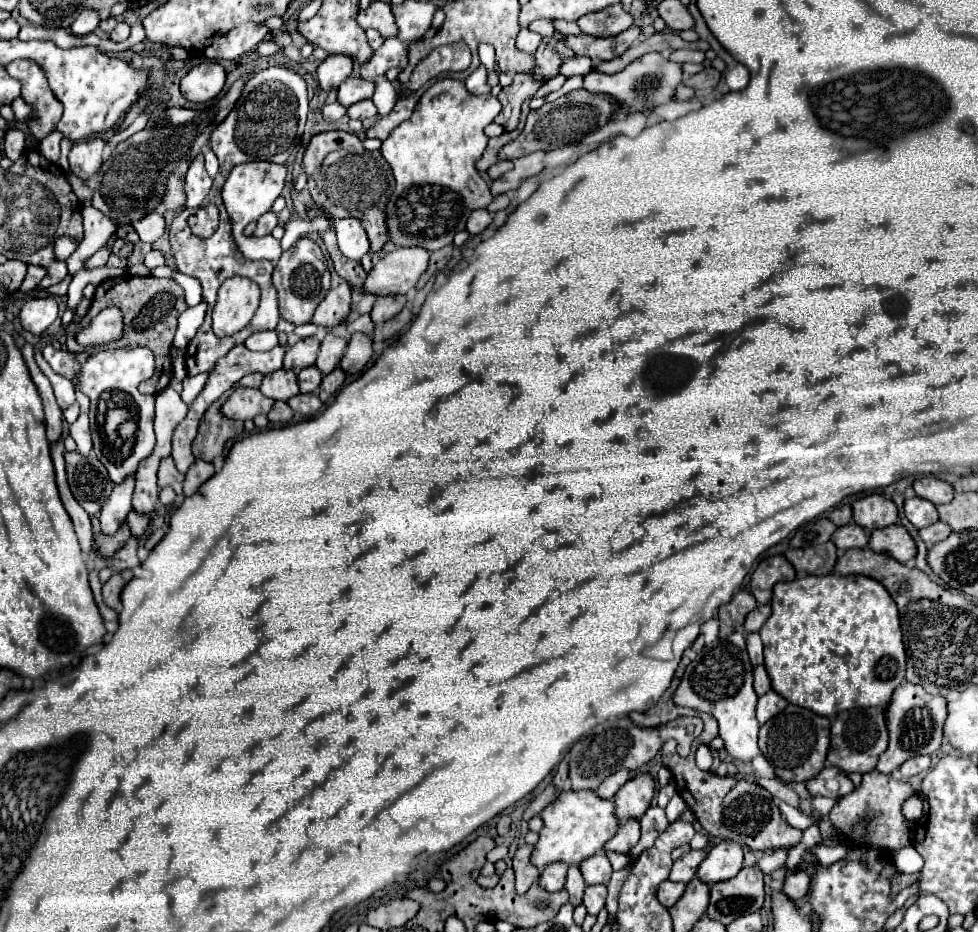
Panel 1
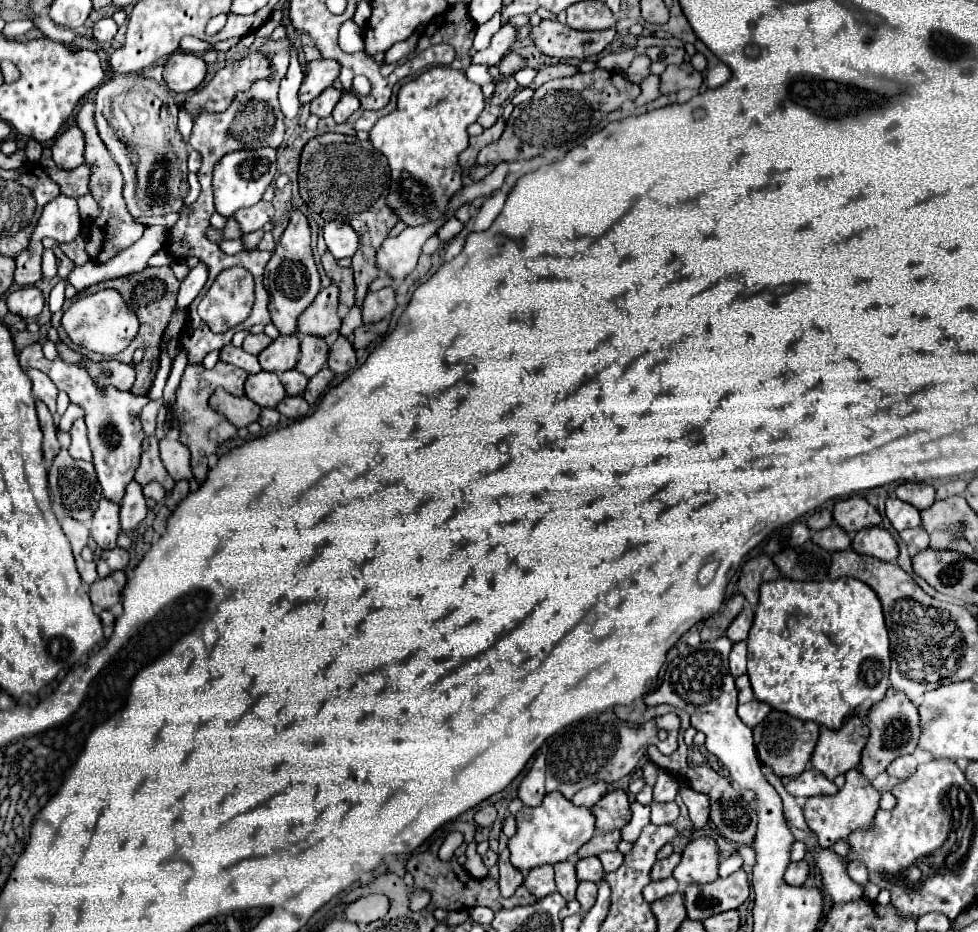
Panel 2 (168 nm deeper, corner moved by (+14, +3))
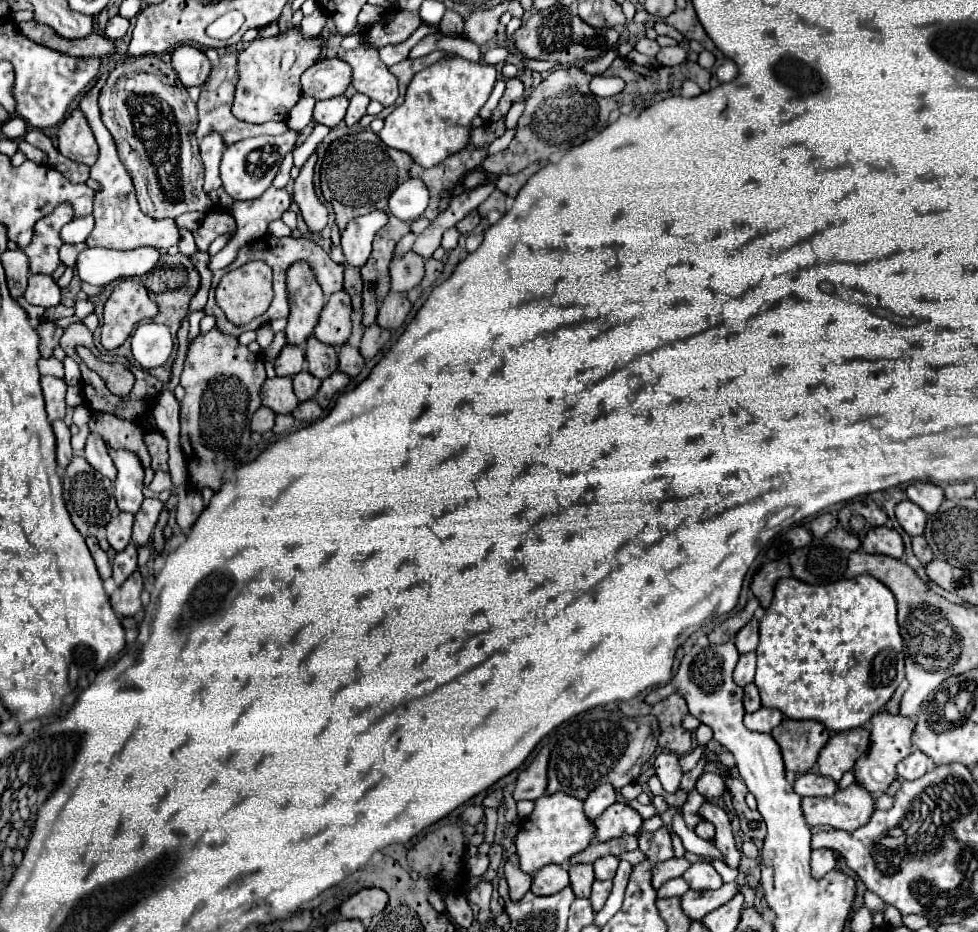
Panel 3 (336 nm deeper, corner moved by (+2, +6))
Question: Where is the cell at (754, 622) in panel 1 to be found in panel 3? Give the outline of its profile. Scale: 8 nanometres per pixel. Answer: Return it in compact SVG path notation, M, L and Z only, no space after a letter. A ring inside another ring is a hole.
M750 620L736 636L734 636L734 644L736 650L740 654L748 654L754 652L758 646L758 620Z

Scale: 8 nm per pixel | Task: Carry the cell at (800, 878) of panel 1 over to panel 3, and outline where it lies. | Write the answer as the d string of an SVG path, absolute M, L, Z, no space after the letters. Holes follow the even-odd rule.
M830 848L812 850L812 876L814 878L826 876L834 866L836 866L834 850L830 850Z

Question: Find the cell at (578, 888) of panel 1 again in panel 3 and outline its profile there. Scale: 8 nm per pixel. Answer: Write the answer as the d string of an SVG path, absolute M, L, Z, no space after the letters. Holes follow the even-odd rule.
M578 864L578 866L570 866L568 874L570 874L570 888L574 890L574 894L578 898L588 898L590 888L596 880L594 878L594 868L590 864Z

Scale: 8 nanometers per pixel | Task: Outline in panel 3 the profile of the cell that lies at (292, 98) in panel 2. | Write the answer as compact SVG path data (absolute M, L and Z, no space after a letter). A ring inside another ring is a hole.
M302 96L302 100L294 106L294 112L290 112L286 124L288 128L294 128L294 130L304 130L310 120L312 120L312 108L314 108L316 100L314 98L308 98L308 96Z

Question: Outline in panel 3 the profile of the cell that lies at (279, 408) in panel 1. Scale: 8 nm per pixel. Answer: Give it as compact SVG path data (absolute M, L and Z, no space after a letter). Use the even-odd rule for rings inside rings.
M276 416L274 434L286 434L294 426L294 416Z

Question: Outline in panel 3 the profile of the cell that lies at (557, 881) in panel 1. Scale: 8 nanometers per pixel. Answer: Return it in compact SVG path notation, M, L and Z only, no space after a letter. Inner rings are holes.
M546 866L536 872L534 882L532 882L532 892L536 896L550 896L560 892L562 888L568 886L568 872L562 866Z

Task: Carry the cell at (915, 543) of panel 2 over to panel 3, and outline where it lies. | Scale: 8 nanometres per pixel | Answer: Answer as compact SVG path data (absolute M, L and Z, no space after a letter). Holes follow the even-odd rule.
M914 536L912 538L912 550L916 554L916 558L922 562L922 564L928 564L932 560L932 552L924 540L924 536Z

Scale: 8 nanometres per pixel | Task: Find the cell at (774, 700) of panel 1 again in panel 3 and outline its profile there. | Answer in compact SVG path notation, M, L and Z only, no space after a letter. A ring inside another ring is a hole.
M760 708L758 712L744 716L744 724L752 732L772 732L782 720L784 720L782 712L778 712L774 708L772 710L770 708Z

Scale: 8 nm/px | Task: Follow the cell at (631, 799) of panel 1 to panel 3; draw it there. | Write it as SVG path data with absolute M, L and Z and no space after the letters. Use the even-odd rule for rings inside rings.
M612 804L602 816L598 816L596 824L596 842L608 842L612 838L624 836L624 834L638 834L642 826L642 818L626 804Z

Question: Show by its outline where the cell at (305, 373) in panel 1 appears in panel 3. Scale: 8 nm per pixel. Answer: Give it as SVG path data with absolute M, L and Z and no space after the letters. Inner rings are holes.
M306 370L296 374L294 378L294 394L296 394L296 382L298 382L298 400L304 402L304 400L312 400L320 388L320 380L310 376Z

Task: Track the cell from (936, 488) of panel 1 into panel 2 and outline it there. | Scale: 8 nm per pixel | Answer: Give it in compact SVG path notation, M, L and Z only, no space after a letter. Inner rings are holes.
M906 481L906 483L898 485L896 487L896 495L902 501L918 507L920 511L926 509L926 507L930 507L934 503L934 499L936 499L934 487L928 485L928 483L920 483L920 481Z

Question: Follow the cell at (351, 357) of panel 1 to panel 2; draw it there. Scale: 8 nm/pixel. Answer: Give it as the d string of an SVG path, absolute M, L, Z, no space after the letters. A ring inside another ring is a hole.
M338 337L336 343L330 347L330 355L328 355L328 367L334 373L348 373L350 369L356 367L356 353L352 343L346 337Z

